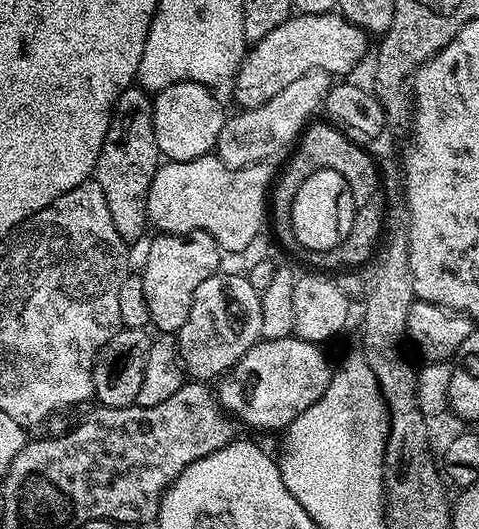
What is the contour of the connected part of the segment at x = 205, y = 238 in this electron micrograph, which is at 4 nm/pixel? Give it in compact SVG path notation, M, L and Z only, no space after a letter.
M193 230L183 234L159 233L146 250L146 263L140 267L144 284L144 300L148 300L150 326L164 334L177 335L178 330L188 320L192 308L192 296L204 280L219 273L218 261L224 258L216 240L208 232Z

